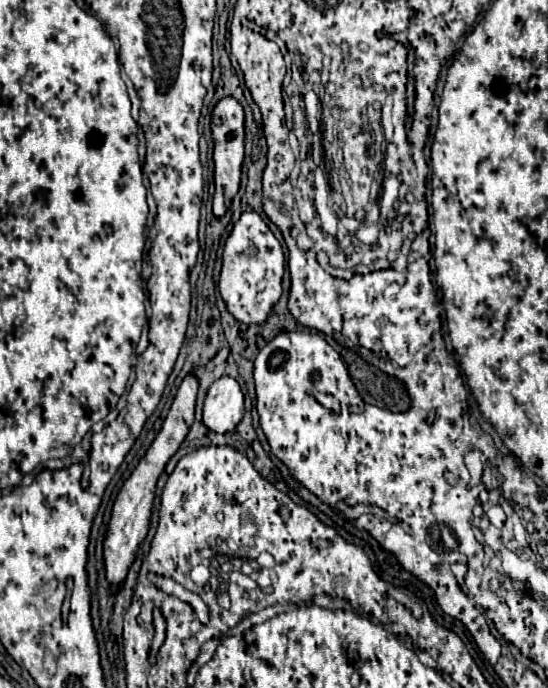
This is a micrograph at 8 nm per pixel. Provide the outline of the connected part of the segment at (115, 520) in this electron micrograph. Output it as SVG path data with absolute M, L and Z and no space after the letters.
M187 376L177 394L175 400L171 404L171 410L163 422L161 432L157 434L155 442L151 444L151 448L147 450L147 454L141 458L139 466L133 470L133 474L129 476L129 480L123 484L123 488L119 490L119 496L115 500L113 506L113 514L111 514L111 522L109 522L109 530L107 530L107 538L105 538L105 568L107 568L107 580L117 586L125 580L127 576L127 568L131 566L131 562L135 560L135 554L139 550L139 544L143 542L143 538L147 536L149 530L149 516L151 516L151 506L153 506L153 498L155 498L155 484L159 474L163 472L165 464L169 462L169 458L177 452L177 448L181 446L181 442L185 440L189 426L193 424L193 416L195 416L195 396L197 396L197 380L193 376Z

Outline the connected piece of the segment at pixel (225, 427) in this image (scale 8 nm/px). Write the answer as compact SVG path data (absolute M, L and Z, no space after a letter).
M231 376L211 384L203 404L203 424L217 434L233 432L243 418L243 394Z

